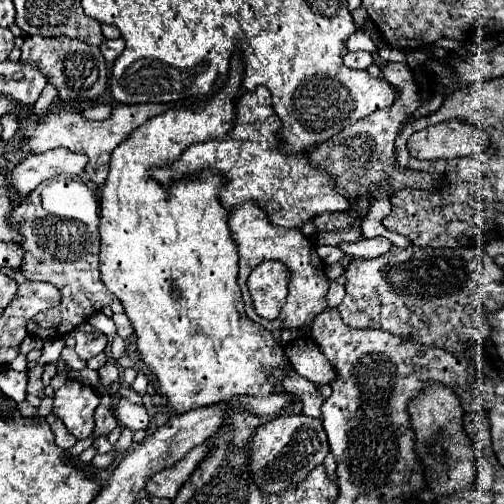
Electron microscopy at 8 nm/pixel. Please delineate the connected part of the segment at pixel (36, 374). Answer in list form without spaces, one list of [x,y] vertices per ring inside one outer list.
[[[35,365],[31,371],[29,371],[29,387],[27,387],[27,391],[31,393],[31,395],[37,395],[37,397],[45,397],[45,393],[43,393],[43,383],[41,383],[41,373],[43,373],[43,369],[45,369],[45,365]]]

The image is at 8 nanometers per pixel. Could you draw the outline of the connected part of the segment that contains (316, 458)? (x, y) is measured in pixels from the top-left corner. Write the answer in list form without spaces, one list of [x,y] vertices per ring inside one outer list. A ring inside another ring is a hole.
[[[305,413],[283,415],[261,423],[247,441],[247,449],[251,479],[255,479],[255,485],[263,493],[279,493],[297,487],[305,475],[309,475],[329,455],[329,443],[321,419],[307,417]]]

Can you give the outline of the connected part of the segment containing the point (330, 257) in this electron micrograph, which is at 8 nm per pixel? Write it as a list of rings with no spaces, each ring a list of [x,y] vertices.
[[[321,247],[319,257],[321,257],[321,259],[323,259],[327,265],[331,265],[331,263],[341,261],[341,259],[345,257],[345,253],[343,253],[339,247]]]

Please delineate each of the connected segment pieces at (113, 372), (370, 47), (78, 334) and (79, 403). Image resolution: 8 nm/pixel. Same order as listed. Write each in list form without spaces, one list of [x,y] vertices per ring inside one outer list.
[[[107,361],[107,363],[99,369],[99,387],[101,387],[101,389],[109,389],[109,387],[117,381],[117,377],[119,377],[119,371],[117,371],[115,363],[113,363],[113,361]]]
[[[355,31],[355,33],[349,37],[349,41],[347,41],[347,49],[351,52],[367,51],[373,53],[377,50],[377,47],[372,39],[363,31]]]
[[[89,323],[79,325],[73,333],[75,333],[75,339],[77,339],[75,351],[85,361],[91,359],[93,355],[101,353],[107,347],[107,337],[101,331],[97,331],[95,327],[91,327]]]
[[[67,381],[55,391],[53,397],[53,413],[77,439],[85,439],[93,433],[93,411],[97,405],[97,393],[77,381]]]

